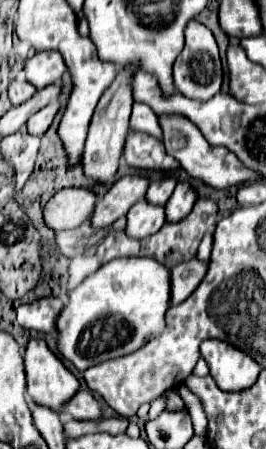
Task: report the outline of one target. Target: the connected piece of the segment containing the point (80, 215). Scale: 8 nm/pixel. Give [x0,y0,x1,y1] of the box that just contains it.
[44,186,96,232]

